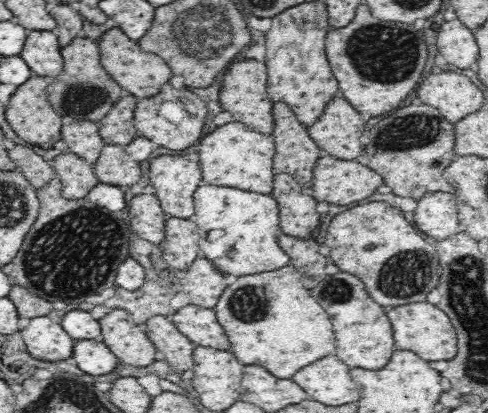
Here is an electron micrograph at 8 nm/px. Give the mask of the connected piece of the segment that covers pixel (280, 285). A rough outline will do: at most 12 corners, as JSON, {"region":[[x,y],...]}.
{"region":[[289,263],[239,276],[213,307],[243,366],[289,379],[335,353]]}

